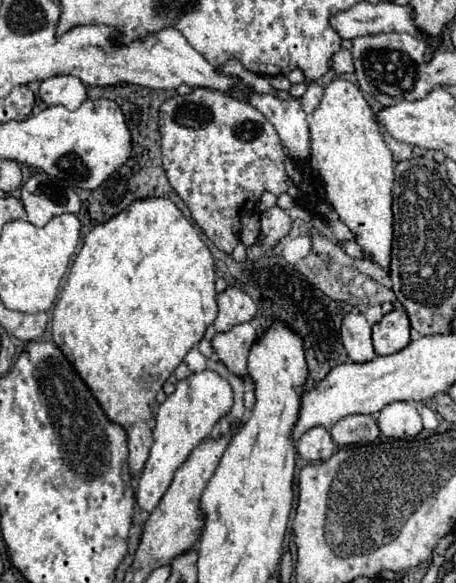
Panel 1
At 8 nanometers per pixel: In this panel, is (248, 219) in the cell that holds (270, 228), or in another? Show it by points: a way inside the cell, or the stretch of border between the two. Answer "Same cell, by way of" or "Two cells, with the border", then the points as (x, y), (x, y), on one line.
Two cells, with the border (247, 247), (252, 246), (258, 240), (260, 230), (259, 214)

